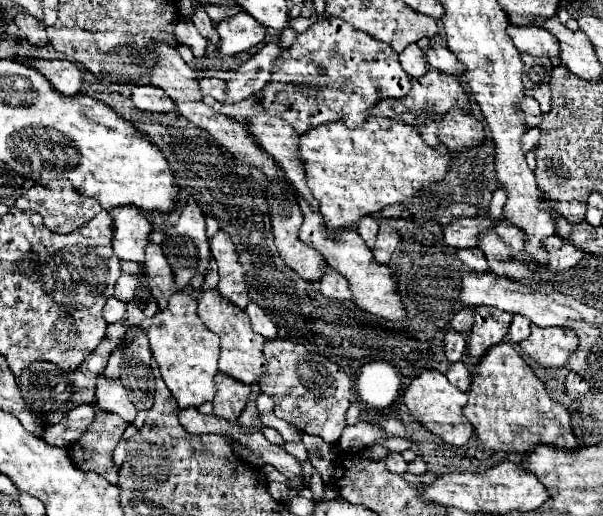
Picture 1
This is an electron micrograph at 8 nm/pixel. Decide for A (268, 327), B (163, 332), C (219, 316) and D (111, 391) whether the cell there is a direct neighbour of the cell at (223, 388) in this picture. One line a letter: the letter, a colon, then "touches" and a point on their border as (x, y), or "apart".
A: apart
B: touches (214, 385)
C: touches (234, 378)
D: apart

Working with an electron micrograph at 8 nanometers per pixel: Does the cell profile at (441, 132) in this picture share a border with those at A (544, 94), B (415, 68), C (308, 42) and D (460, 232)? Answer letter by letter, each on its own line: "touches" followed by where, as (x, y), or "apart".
A: apart
B: apart
C: apart
D: apart

